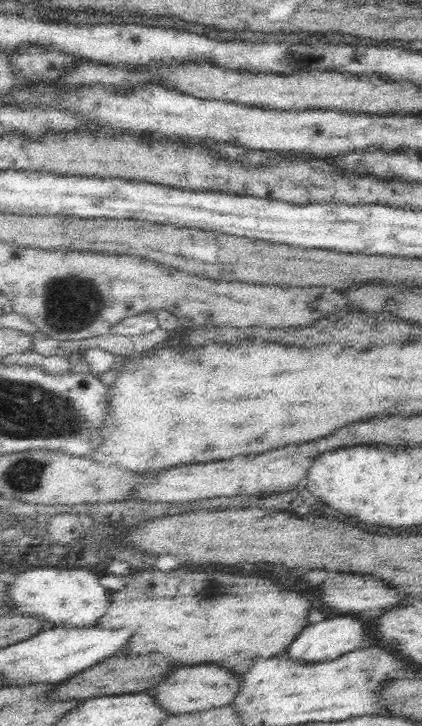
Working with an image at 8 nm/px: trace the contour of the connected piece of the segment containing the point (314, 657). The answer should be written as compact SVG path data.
M340 616L340 618L332 618L332 620L322 620L318 624L310 624L310 626L300 629L300 632L286 648L286 658L294 663L303 663L304 665L327 662L346 654L346 652L360 648L362 642L366 640L366 636L368 636L366 628L362 626L362 622L358 622L354 618Z

